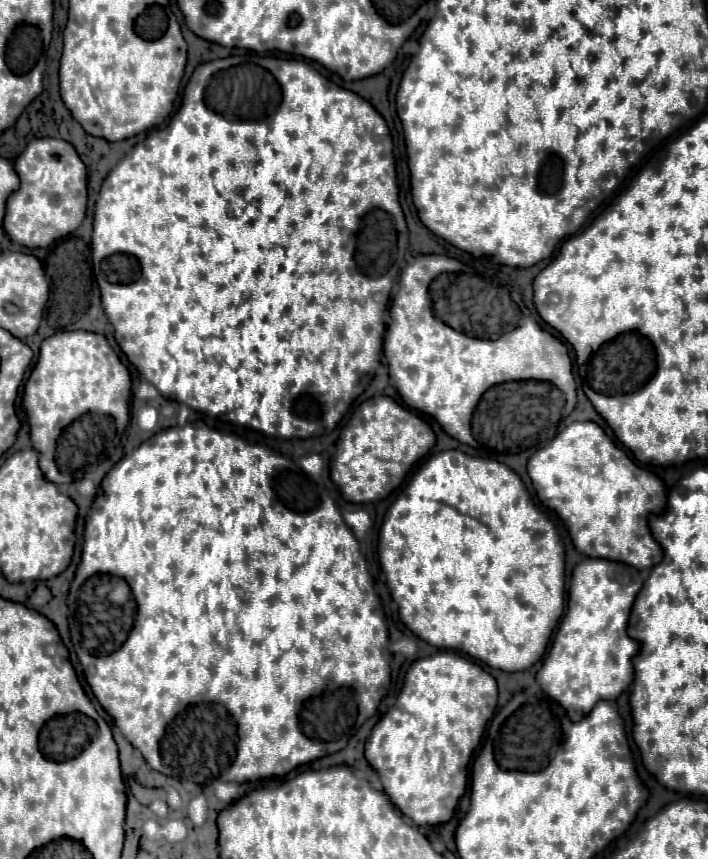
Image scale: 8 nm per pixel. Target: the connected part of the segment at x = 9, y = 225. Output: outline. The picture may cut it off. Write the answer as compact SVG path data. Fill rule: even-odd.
M37 138L15 160L21 178L19 190L7 200L3 228L13 242L27 248L47 248L55 240L75 232L87 212L87 168L73 144L57 138Z

